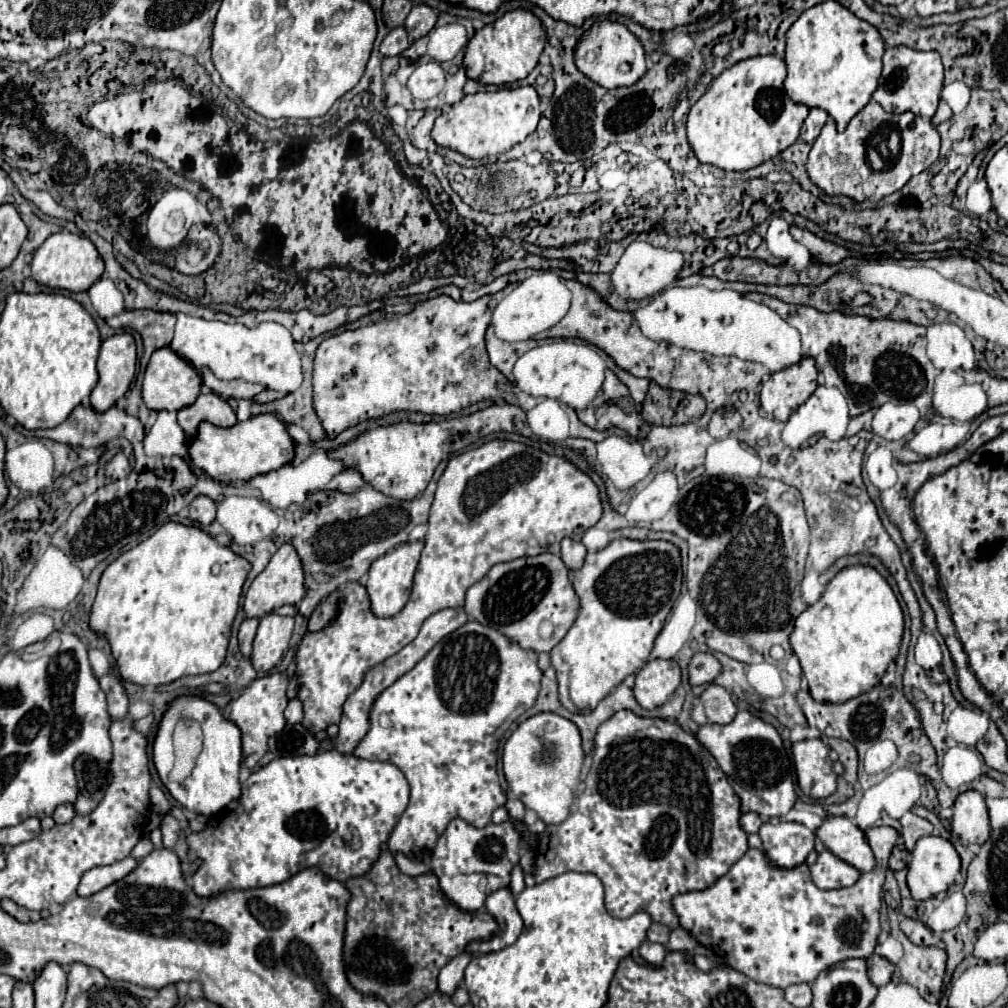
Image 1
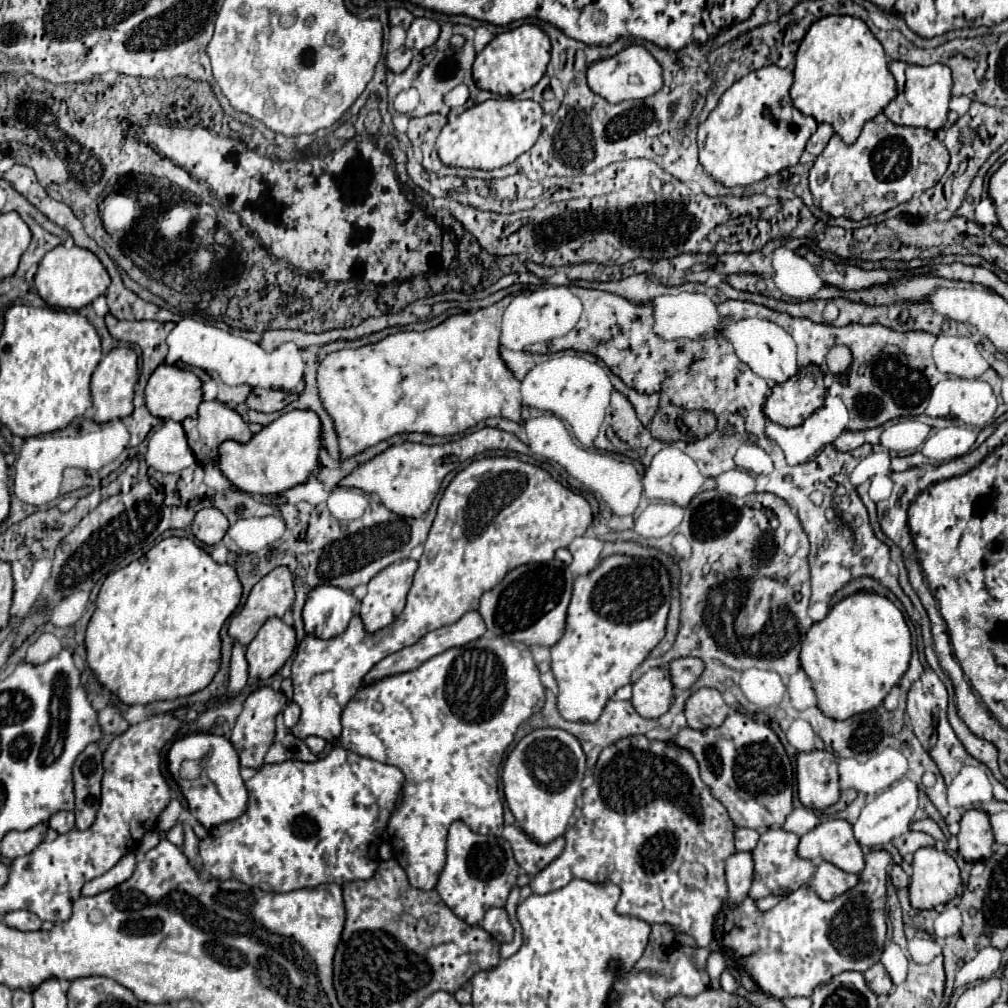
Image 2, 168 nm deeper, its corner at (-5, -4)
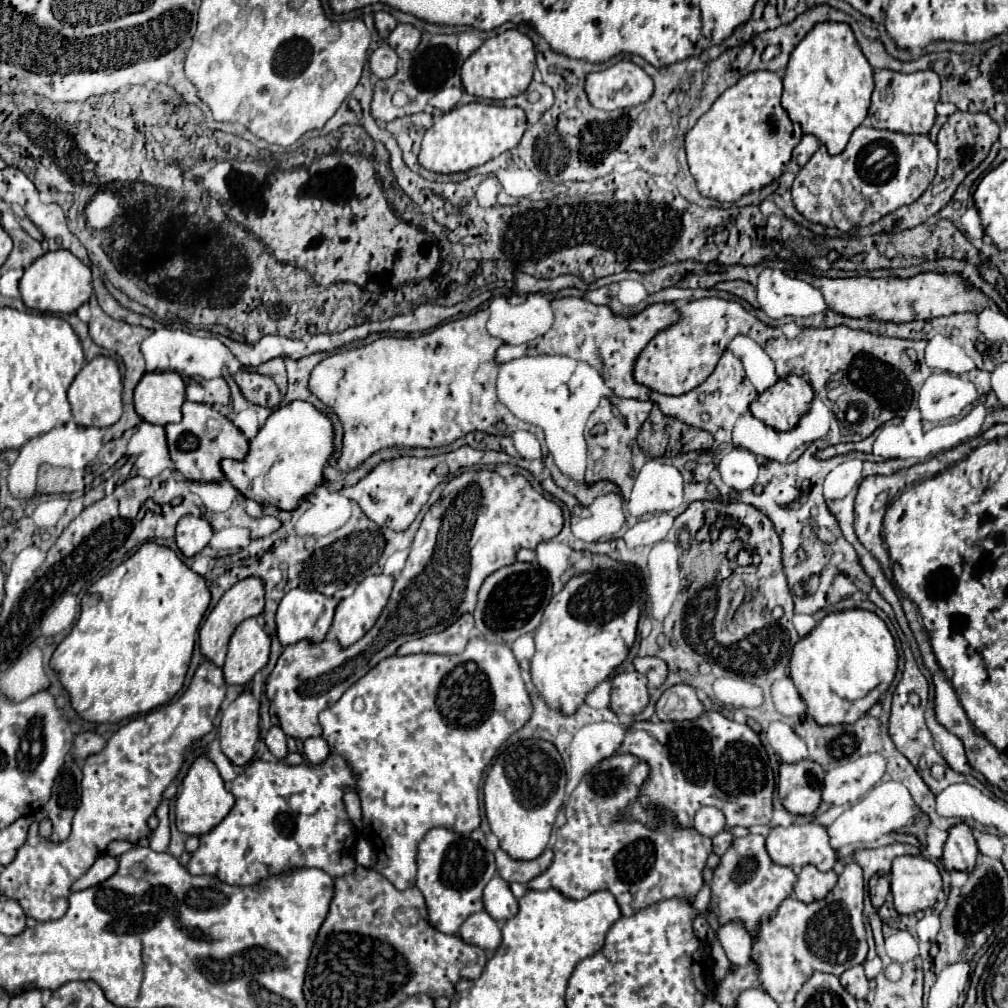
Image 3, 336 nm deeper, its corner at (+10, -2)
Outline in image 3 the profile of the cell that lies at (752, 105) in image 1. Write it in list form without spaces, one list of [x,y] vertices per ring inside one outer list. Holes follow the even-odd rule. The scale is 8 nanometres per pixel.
[[[754,71],[726,89],[698,123],[686,133],[690,173],[702,197],[734,203],[750,191],[758,191],[778,179],[792,149],[802,139],[800,125],[792,123],[780,105],[782,79],[772,71]]]

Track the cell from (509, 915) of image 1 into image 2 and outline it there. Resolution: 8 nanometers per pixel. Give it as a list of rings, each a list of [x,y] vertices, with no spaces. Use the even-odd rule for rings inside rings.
[[[495,907],[495,909],[489,909],[485,913],[485,919],[483,919],[483,929],[489,931],[499,943],[507,943],[513,939],[513,925],[511,925],[511,919],[507,915],[507,911],[503,907]]]

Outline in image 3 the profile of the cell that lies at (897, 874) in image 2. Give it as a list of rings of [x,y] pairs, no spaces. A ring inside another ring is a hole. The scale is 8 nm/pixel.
[[[874,875],[870,881],[868,881],[868,893],[870,893],[870,899],[872,899],[872,905],[874,909],[880,909],[890,893],[890,883],[884,875]]]

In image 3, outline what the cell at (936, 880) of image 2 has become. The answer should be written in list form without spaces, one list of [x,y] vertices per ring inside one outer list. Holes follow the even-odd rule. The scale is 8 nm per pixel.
[[[906,855],[894,859],[890,887],[894,909],[900,915],[912,915],[936,903],[936,897],[942,889],[942,877],[930,859],[922,855]]]

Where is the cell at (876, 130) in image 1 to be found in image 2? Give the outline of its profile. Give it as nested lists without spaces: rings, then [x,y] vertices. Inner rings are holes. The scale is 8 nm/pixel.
[[[879,113],[877,117],[873,117],[871,121],[865,123],[865,127],[855,143],[847,145],[839,139],[839,135],[833,135],[829,139],[827,147],[823,149],[821,155],[817,155],[817,159],[809,171],[809,187],[823,211],[831,213],[833,217],[843,215],[843,217],[861,221],[869,215],[885,213],[891,207],[909,201],[915,193],[921,193],[921,191],[933,187],[947,171],[947,165],[949,165],[947,147],[937,139],[935,131],[895,125],[883,113]]]

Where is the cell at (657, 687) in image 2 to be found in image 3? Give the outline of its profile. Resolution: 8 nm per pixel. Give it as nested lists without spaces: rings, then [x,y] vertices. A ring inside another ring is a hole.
[[[636,671],[618,673],[612,679],[612,695],[610,695],[610,709],[616,715],[634,717],[648,705],[648,679]]]

